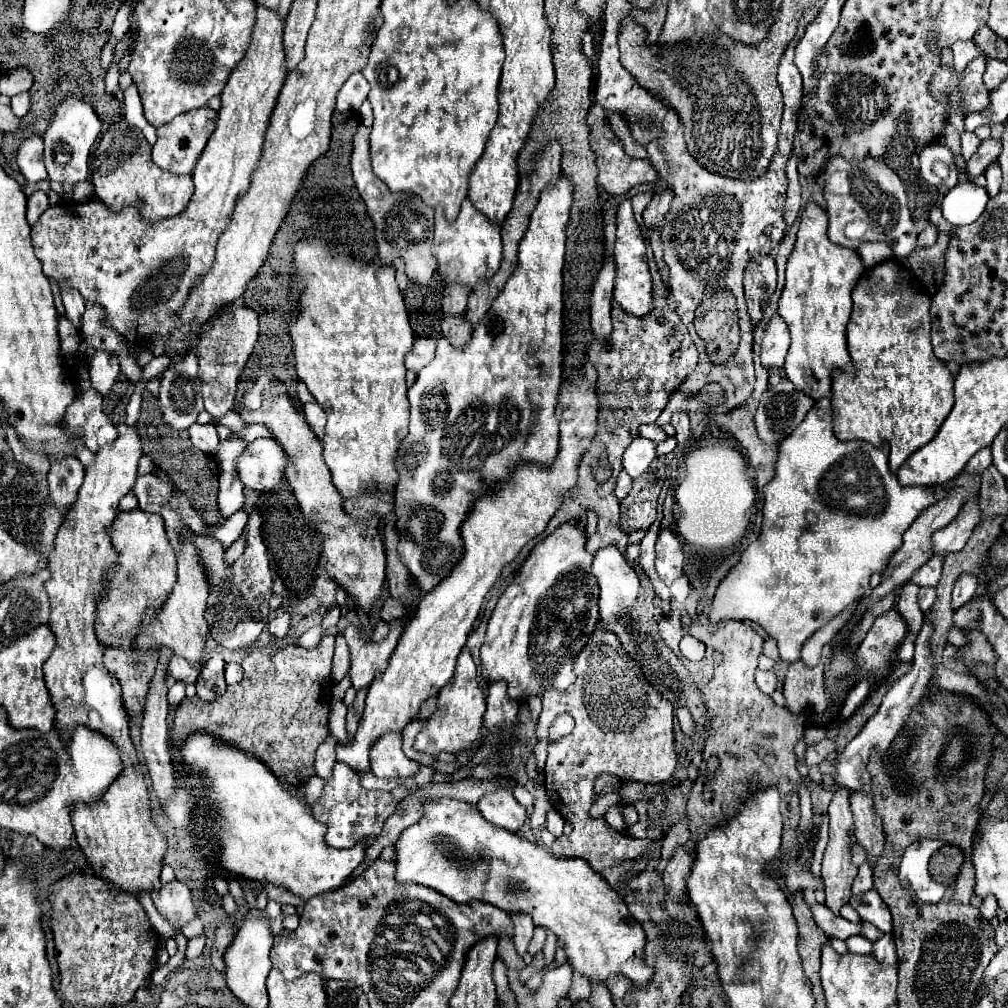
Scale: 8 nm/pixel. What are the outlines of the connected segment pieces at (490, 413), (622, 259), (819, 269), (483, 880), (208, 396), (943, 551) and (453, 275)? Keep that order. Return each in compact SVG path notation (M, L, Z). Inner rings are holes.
M564 173L542 191L528 231L520 241L518 265L500 295L492 301L486 317L472 329L470 341L464 347L454 347L446 337L440 337L434 361L430 361L418 373L414 385L408 387L410 431L400 441L396 453L398 483L394 491L394 513L400 559L410 575L416 577L422 591L430 591L438 585L462 557L460 525L472 503L484 495L494 481L504 481L520 461L550 465L556 459L558 419L554 409L562 381L564 351L562 267L572 191L572 181Z
M626 199L618 207L618 231L616 231L616 247L614 247L614 263L616 263L616 281L614 281L614 301L628 313L636 317L646 317L654 309L654 293L652 293L652 277L646 261L646 243L640 233L638 223L632 215L632 205Z
M808 201L802 213L798 239L788 257L786 285L778 303L778 313L786 321L792 337L784 371L796 389L808 393L814 401L830 397L832 369L852 371L846 349L846 325L852 315L852 289L864 273L858 251L836 245L828 239L828 217L822 207Z
M448 797L426 803L422 819L408 827L396 841L396 853L396 881L426 885L456 903L478 899L492 903L506 913L528 913L536 925L548 927L556 933L558 941L562 941L566 949L568 963L574 967L574 971L582 973L590 981L606 981L608 975L622 973L632 979L634 985L646 985L652 977L652 969L648 969L642 961L644 931L640 925L630 925L624 921L628 917L626 905L584 859L556 859L548 849L486 821L476 805Z
M246 305L224 311L212 325L208 325L198 335L198 341L192 347L192 351L200 361L198 377L202 381L204 407L210 415L222 417L226 411L234 407L236 383L248 361L248 355L256 345L256 339L258 339L258 313L256 309L250 309Z
M968 501L950 525L946 525L944 529L940 529L932 535L934 555L948 555L948 553L960 551L966 545L966 541L972 535L972 529L976 527L978 521L980 521L978 501Z
M464 199L464 207L454 221L444 219L444 209L436 207L434 223L434 255L438 259L438 273L450 283L460 281L474 287L478 281L492 277L502 261L502 237L500 225L492 223L484 213L480 213L470 199Z

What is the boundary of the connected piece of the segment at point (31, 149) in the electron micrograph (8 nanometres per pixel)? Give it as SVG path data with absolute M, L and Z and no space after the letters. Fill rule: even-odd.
M38 135L26 137L18 149L16 163L22 171L22 175L26 177L26 181L30 181L30 183L46 179L46 167L44 167L42 151L44 151L44 145L42 145L42 137L38 137Z

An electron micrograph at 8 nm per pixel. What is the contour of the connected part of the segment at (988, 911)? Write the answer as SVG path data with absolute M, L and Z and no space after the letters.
M988 895L988 897L984 897L984 899L982 899L980 913L982 913L982 917L984 917L984 919L992 919L992 917L996 917L996 909L998 909L998 901L996 901L996 897Z

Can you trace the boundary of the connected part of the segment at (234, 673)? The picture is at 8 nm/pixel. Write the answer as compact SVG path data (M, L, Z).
M227 663L225 666L225 680L228 685L241 681L243 676L243 669L237 663Z

